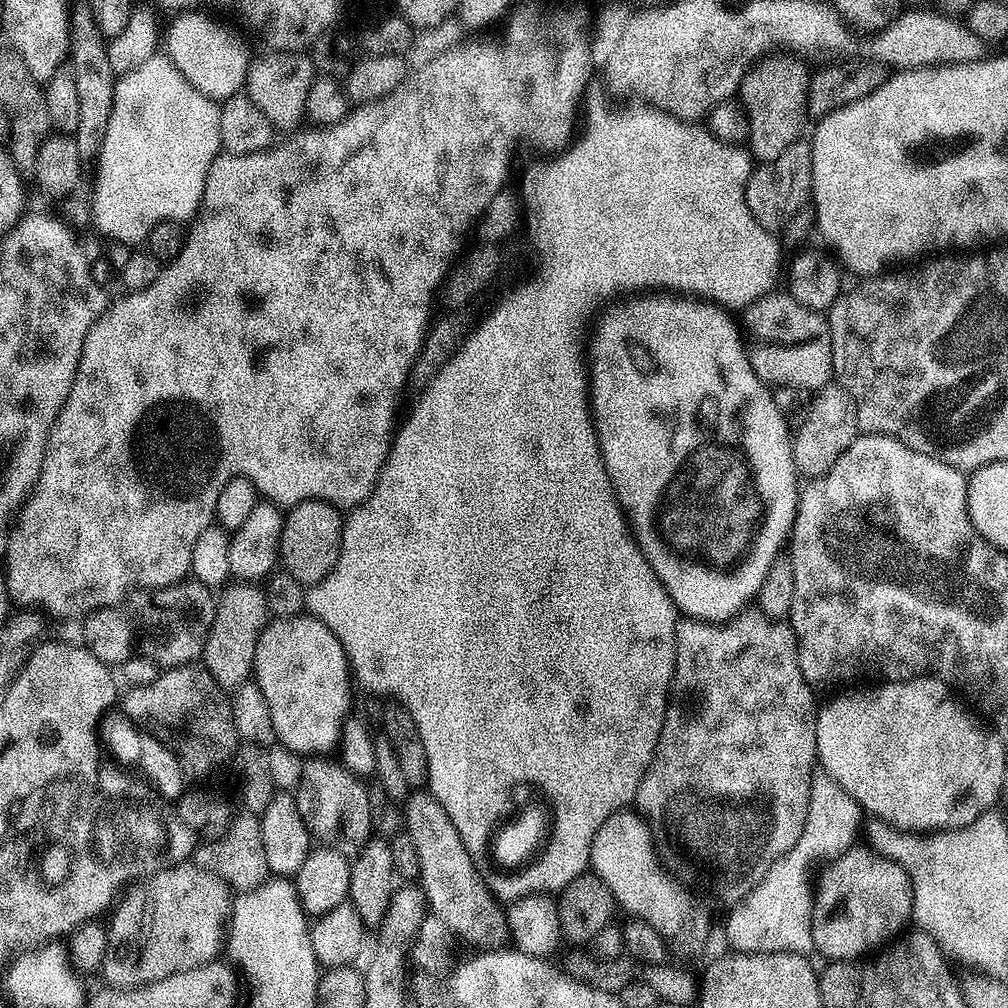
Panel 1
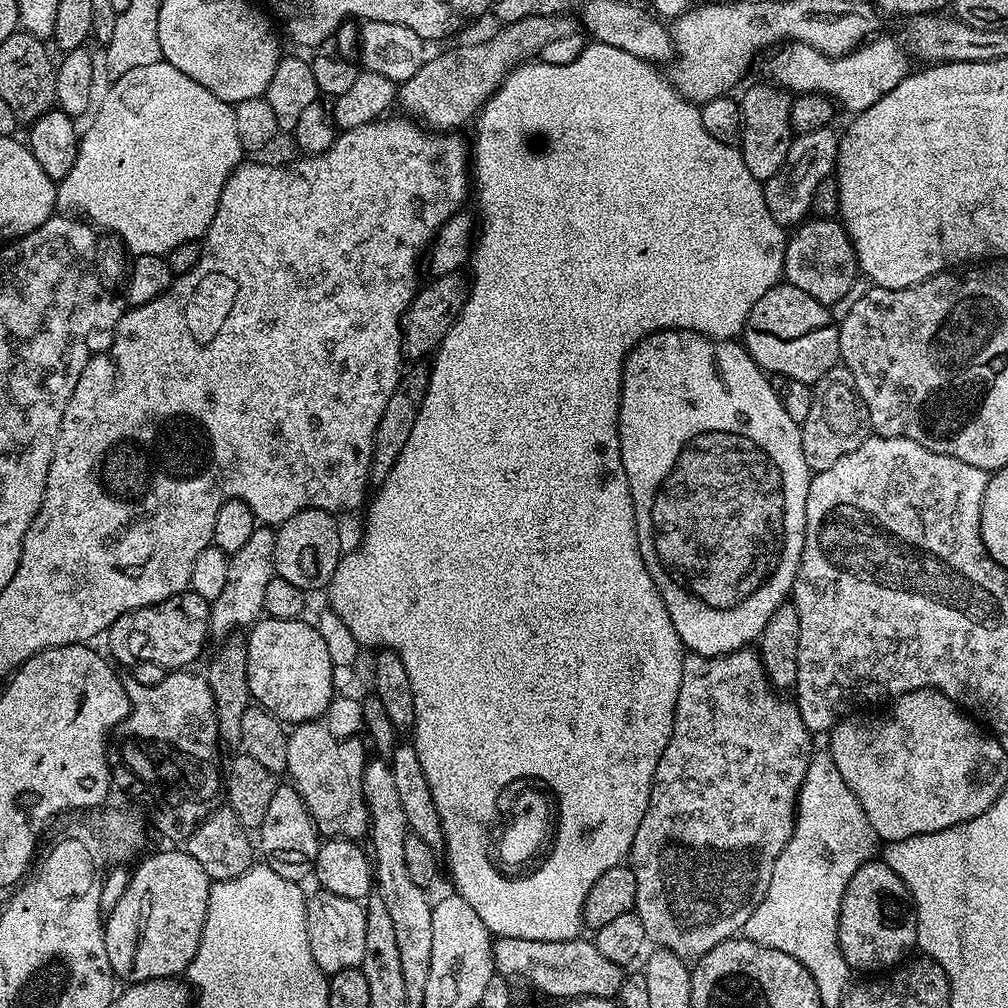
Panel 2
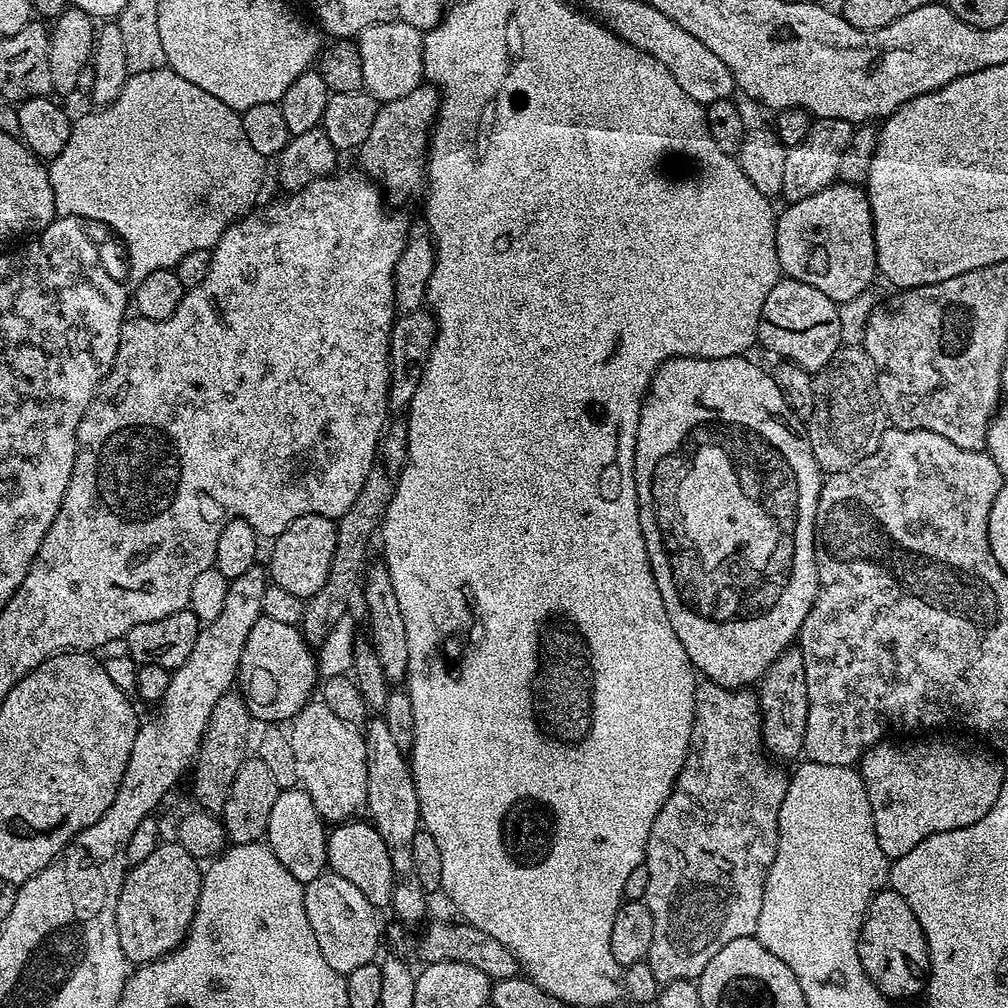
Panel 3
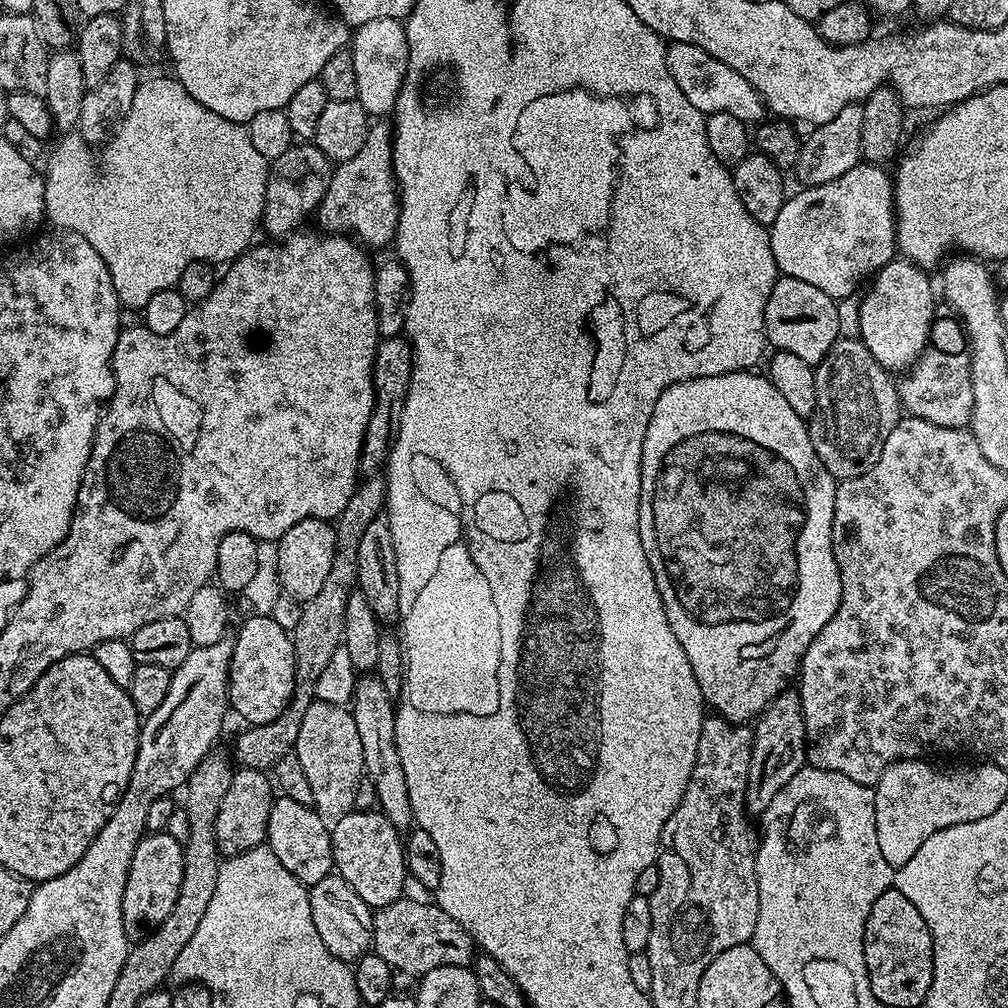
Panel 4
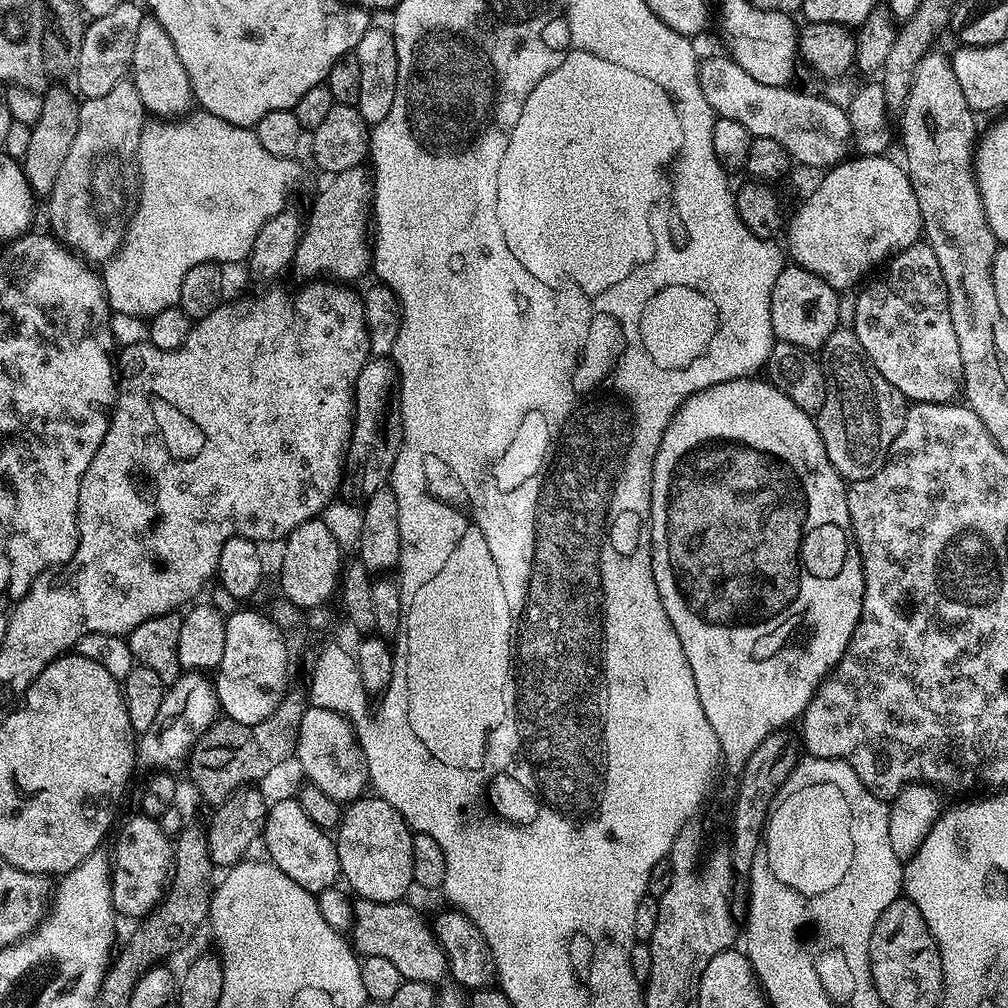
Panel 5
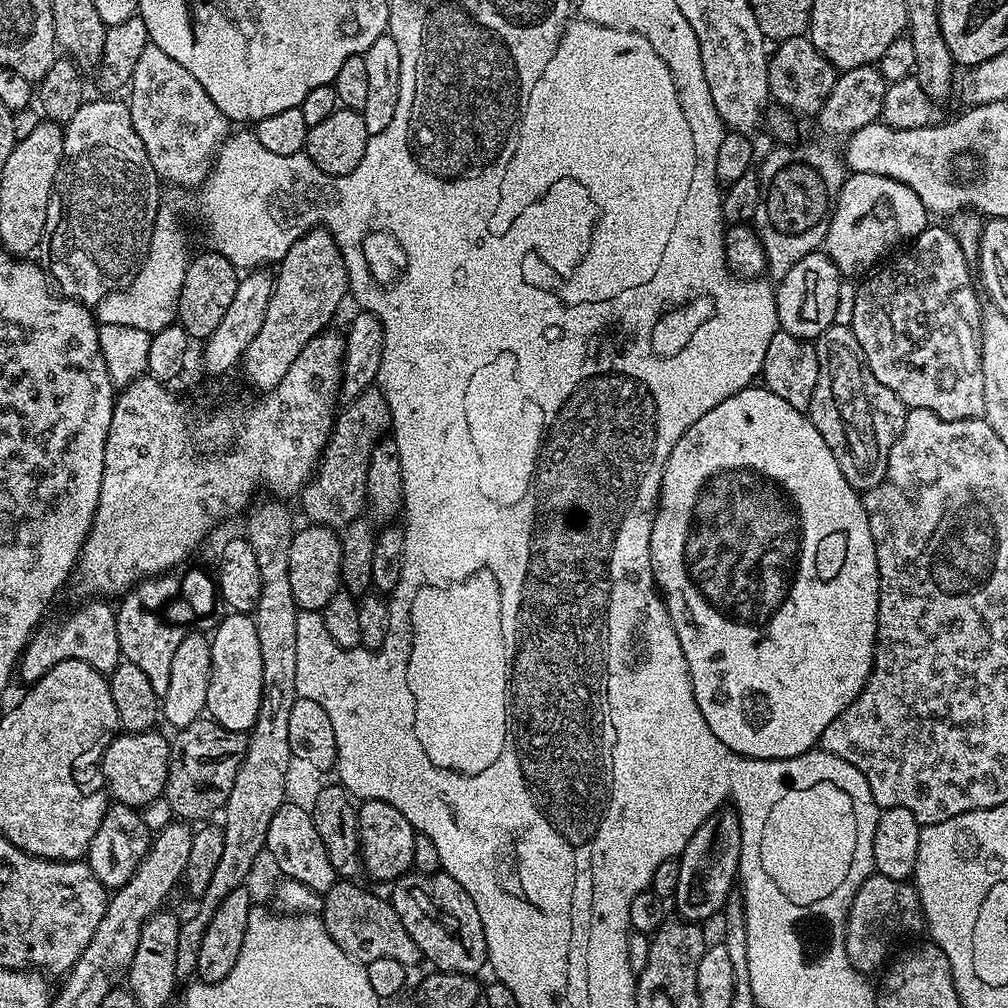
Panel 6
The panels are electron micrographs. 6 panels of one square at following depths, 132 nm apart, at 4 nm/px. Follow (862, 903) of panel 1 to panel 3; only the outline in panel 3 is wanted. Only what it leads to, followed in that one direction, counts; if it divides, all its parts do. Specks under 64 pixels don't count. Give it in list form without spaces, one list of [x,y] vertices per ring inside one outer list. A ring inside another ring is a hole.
[[[881,890],[868,903],[860,931],[858,954],[862,970],[881,997],[884,995],[892,1000],[908,1000],[925,991],[928,982],[926,938],[914,910],[910,910],[906,898],[902,898],[899,892]]]

